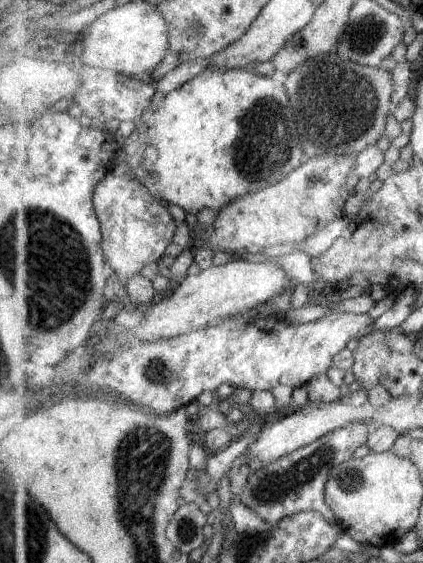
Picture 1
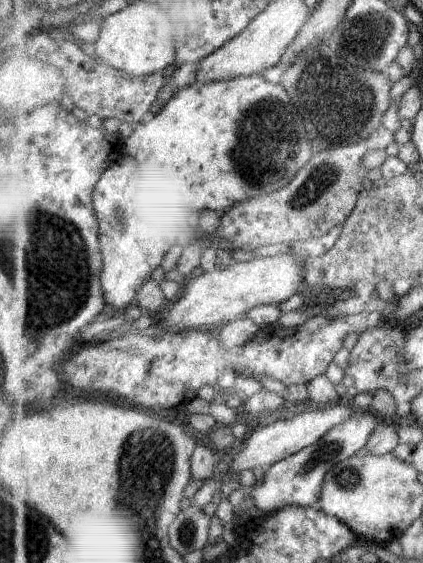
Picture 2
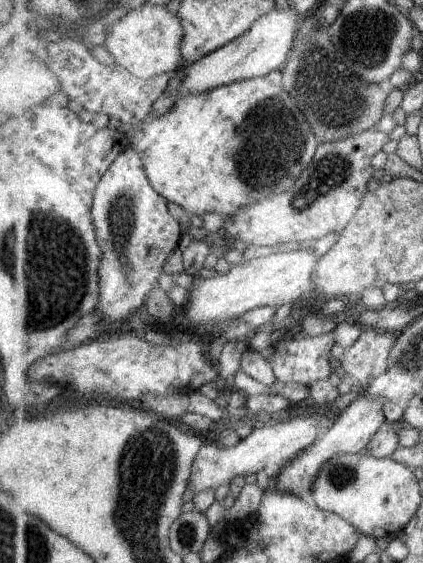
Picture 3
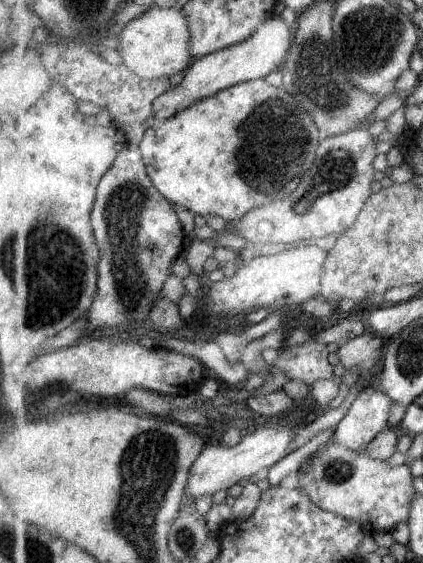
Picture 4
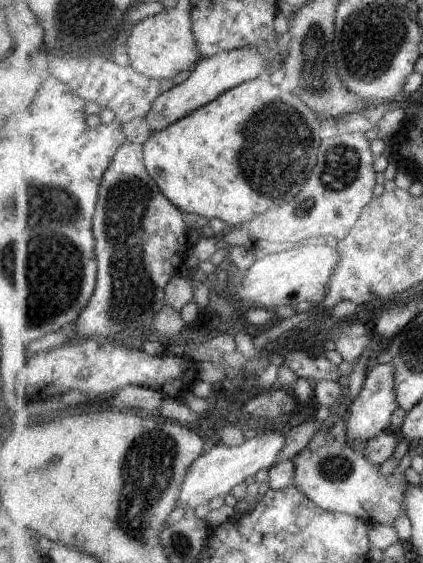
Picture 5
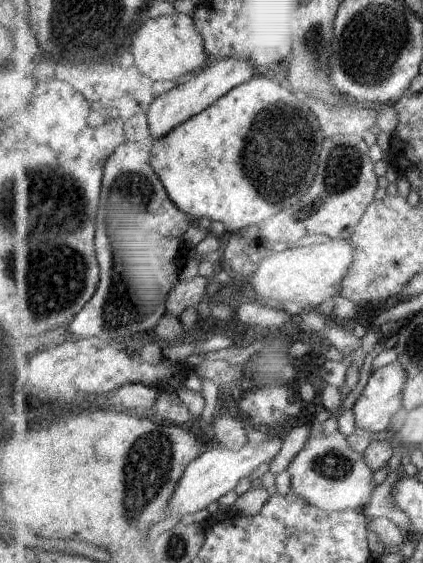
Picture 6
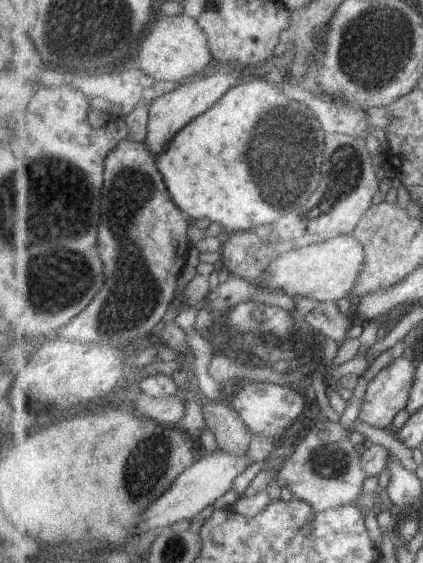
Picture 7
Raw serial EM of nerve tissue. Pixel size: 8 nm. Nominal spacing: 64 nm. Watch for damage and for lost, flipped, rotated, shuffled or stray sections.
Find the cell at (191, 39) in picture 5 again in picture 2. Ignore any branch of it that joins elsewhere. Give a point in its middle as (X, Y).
(142, 39)

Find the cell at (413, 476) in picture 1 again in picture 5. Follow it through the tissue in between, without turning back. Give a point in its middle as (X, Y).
(341, 480)

